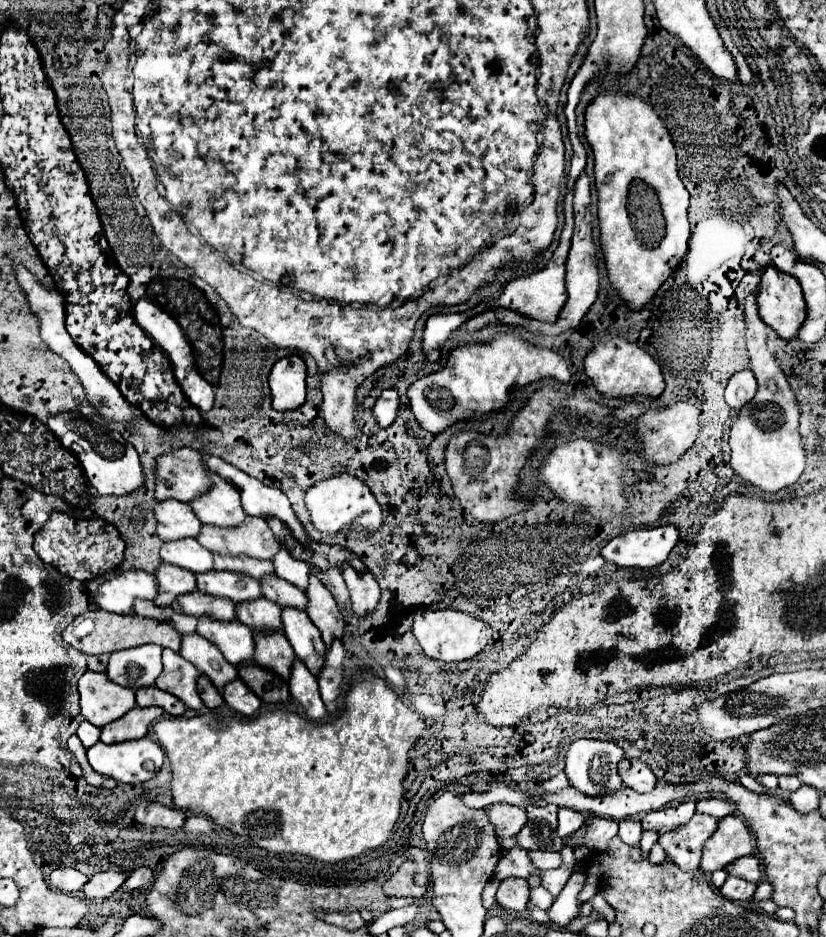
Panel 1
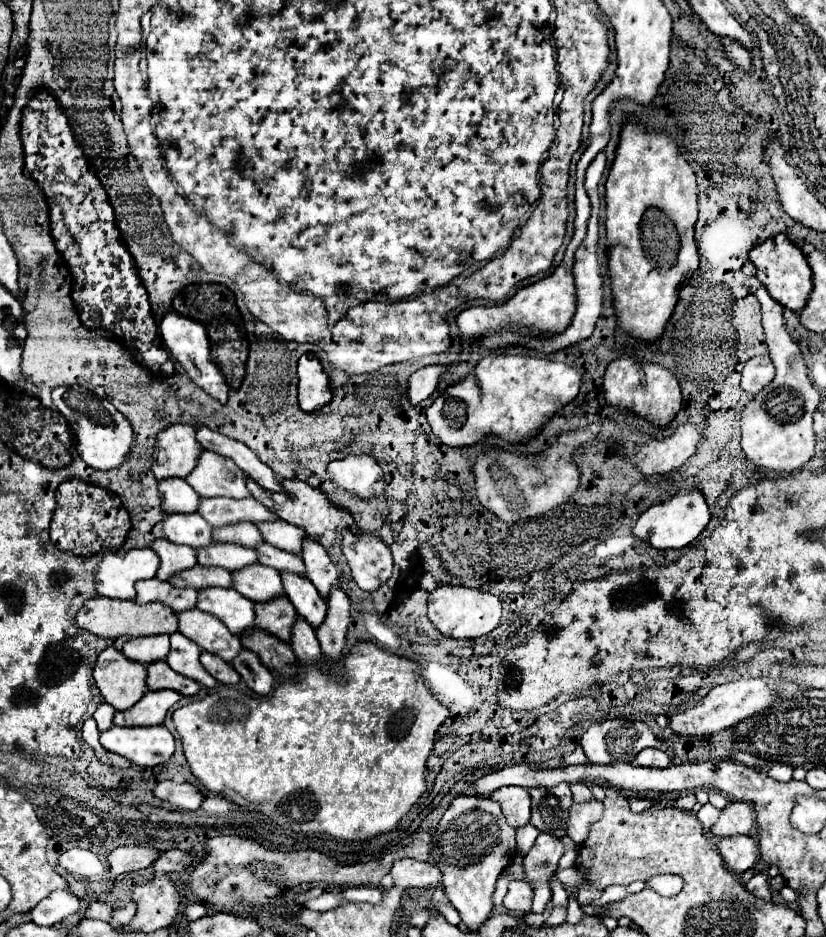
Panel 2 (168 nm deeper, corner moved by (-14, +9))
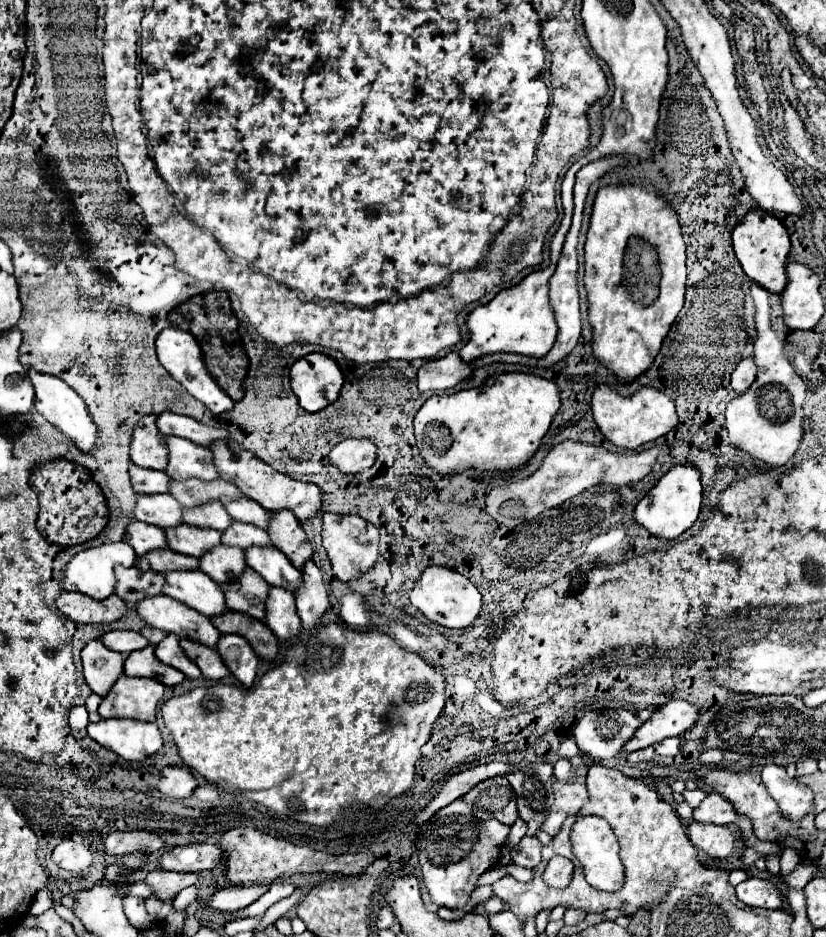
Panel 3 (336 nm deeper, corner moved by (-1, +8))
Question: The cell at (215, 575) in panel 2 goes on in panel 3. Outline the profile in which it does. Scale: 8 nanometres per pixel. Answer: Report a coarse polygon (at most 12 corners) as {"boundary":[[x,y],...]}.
{"boundary":[[170,547],[136,557],[136,567],[158,573],[198,569],[196,557],[174,553]]}

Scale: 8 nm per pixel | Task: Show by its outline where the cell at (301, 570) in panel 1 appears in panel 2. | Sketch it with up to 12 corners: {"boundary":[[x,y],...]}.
{"boundary":[[285,520],[259,524],[271,546],[301,556],[303,528]]}

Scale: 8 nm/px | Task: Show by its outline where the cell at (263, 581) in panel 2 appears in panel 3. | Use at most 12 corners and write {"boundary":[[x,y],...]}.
{"boundary":[[216,545],[200,569],[216,583],[236,579],[246,569],[244,551]]}

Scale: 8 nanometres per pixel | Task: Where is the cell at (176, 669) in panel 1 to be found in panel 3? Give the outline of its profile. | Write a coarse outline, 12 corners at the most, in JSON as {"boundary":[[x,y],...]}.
{"boundary":[[174,633],[156,647],[162,663],[198,679],[200,669],[186,657]]}

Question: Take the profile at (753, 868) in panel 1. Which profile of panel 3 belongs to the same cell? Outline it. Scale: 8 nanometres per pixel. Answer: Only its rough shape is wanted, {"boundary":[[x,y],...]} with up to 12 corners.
{"boundary":[[692,821],[688,839],[714,859],[734,849],[734,833],[724,825]]}

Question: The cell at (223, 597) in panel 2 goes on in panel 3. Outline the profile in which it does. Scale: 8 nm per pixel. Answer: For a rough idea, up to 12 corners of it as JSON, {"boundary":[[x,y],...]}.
{"boundary":[[200,569],[164,573],[162,591],[206,617],[226,611]]}

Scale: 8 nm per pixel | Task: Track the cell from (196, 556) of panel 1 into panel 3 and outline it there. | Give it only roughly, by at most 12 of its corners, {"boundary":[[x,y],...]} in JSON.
{"boundary":[[170,493],[136,495],[134,517],[166,529],[182,523]]}

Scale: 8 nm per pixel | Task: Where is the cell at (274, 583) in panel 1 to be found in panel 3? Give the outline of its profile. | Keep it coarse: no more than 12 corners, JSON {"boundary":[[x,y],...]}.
{"boundary":[[232,521],[222,543],[248,549],[272,545],[266,531],[256,525]]}

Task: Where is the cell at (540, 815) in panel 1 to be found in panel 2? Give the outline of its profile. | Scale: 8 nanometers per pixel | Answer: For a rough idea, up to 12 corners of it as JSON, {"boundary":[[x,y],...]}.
{"boundary":[[567,784],[533,788],[531,824],[565,836],[573,804]]}

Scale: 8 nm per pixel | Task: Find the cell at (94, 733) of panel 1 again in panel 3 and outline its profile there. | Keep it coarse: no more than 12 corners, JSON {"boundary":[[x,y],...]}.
{"boundary":[[96,693],[86,699],[86,709],[90,713],[90,721],[102,719],[98,715],[98,705],[102,697]]}

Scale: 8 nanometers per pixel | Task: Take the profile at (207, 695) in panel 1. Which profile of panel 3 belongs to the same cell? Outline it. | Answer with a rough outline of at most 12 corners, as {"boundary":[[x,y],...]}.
{"boundary":[[192,639],[180,647],[204,677],[218,681],[228,667],[216,649]]}

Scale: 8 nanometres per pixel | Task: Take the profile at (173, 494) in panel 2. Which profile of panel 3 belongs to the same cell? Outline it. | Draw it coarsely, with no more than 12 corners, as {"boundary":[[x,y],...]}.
{"boundary":[[130,463],[136,493],[168,493],[170,477]]}

